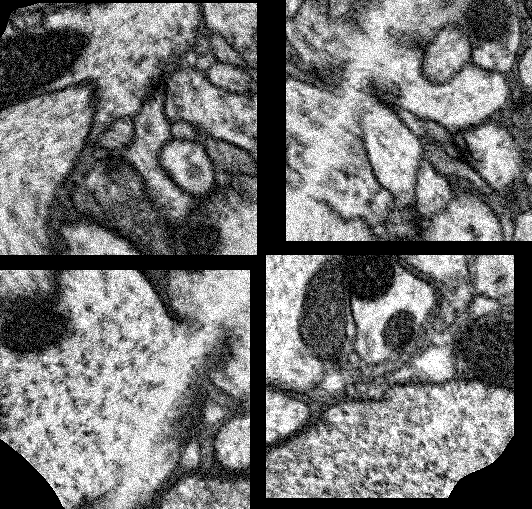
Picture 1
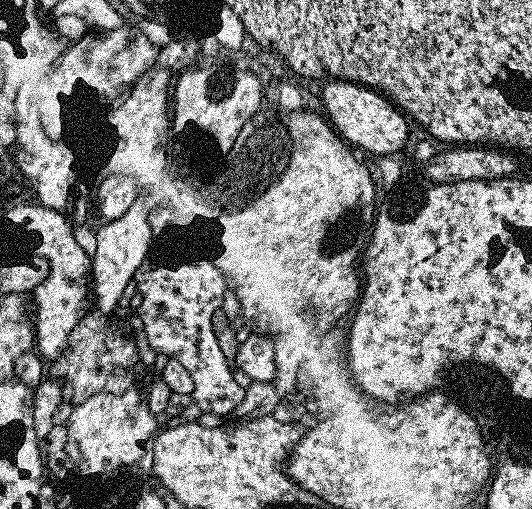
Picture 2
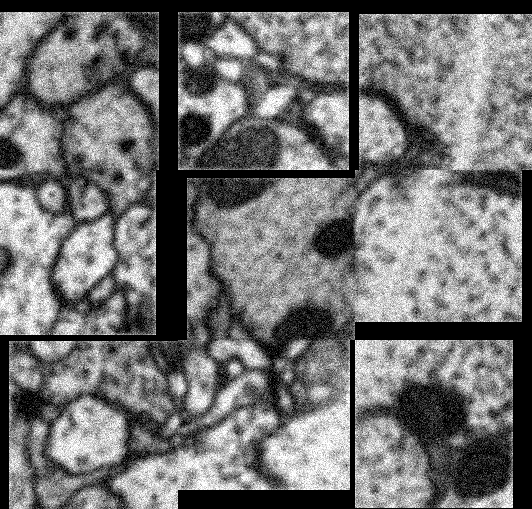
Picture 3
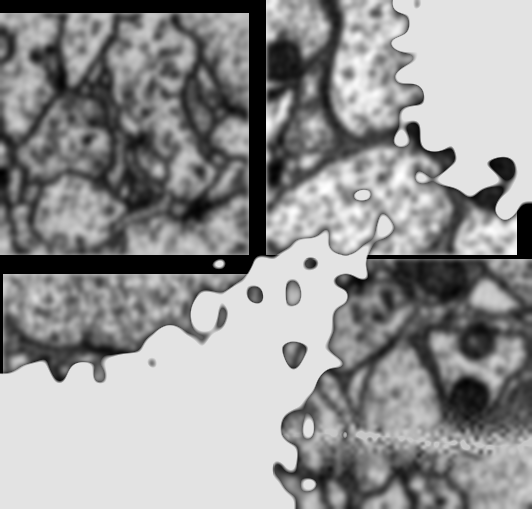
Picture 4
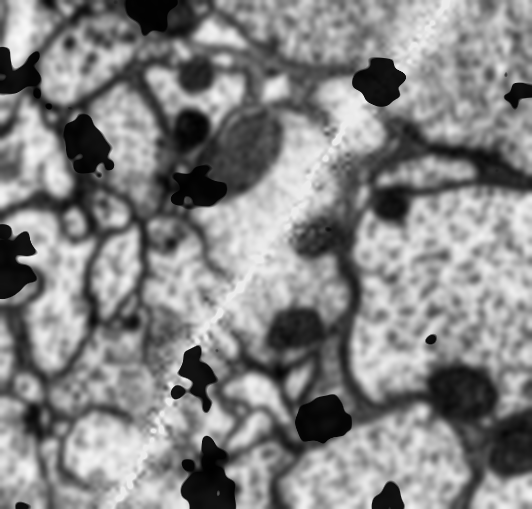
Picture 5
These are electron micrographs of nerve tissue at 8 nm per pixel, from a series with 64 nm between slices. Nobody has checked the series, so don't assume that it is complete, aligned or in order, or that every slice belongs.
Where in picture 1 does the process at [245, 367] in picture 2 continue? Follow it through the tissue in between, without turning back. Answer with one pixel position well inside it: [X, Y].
[188, 165]

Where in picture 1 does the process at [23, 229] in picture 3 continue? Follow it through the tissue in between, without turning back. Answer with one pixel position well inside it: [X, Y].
[473, 96]

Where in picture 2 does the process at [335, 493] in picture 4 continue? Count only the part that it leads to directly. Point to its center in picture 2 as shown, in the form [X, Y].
[85, 239]

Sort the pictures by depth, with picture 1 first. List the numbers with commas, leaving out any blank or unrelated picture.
1, 2, 4, 5, 3

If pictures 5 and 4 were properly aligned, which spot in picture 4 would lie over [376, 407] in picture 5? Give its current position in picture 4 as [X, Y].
[355, 145]

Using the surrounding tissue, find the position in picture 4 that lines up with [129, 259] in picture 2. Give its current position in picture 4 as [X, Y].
[100, 28]

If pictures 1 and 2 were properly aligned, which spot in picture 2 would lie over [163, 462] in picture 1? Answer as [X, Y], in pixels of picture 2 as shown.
[453, 162]

